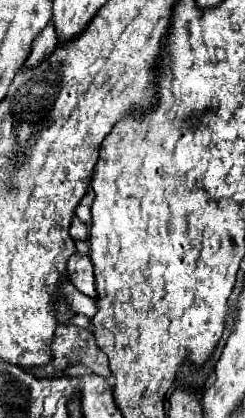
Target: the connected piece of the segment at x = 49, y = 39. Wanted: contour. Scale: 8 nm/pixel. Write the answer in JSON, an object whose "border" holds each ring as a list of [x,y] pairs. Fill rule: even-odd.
{"border":[[[48,23],[44,27],[44,33],[40,33],[36,37],[36,41],[32,43],[32,53],[26,59],[24,67],[36,67],[40,61],[44,61],[46,57],[50,57],[52,49],[56,49],[56,31],[54,31],[54,25]]]}

